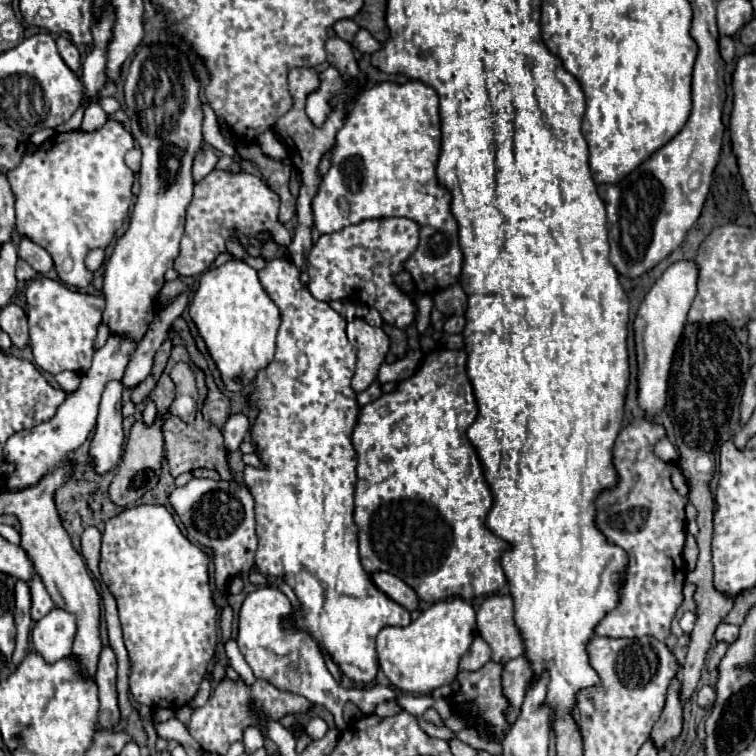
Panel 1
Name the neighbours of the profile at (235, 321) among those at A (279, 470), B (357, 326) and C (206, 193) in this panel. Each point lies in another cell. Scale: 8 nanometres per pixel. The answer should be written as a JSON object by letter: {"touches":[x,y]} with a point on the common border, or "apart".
{"A":{"touches":[279,324]},"B":"apart","C":{"touches":[205,271]}}

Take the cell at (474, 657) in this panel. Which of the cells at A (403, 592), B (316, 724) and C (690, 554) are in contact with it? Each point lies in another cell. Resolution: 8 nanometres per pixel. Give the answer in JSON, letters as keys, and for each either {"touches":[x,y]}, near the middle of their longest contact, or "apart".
{"A":"apart","B":"apart","C":"apart"}

